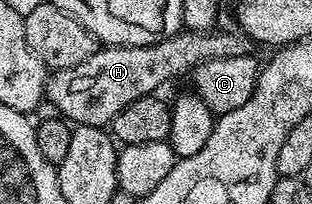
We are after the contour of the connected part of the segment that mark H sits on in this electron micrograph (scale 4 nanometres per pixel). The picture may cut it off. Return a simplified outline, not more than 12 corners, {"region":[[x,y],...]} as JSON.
{"region":[[177,32],[102,46],[53,71],[45,99],[82,127],[112,124],[176,75],[246,54],[244,34]]}

